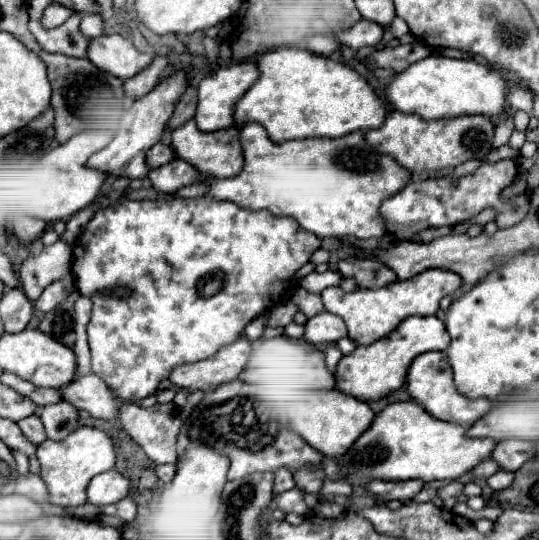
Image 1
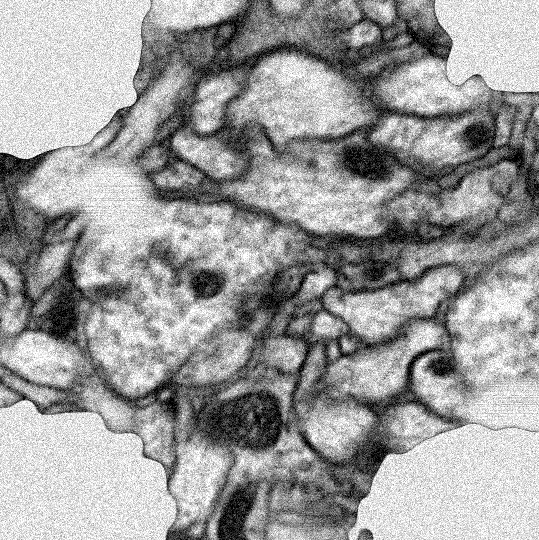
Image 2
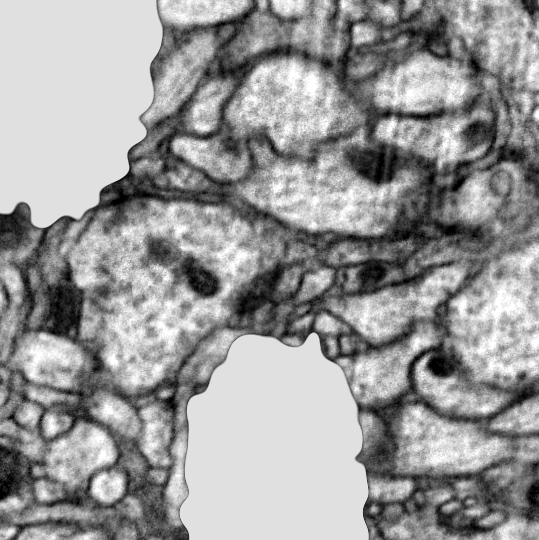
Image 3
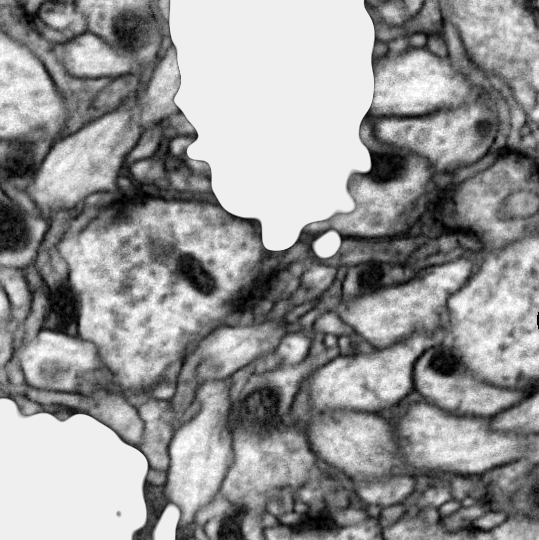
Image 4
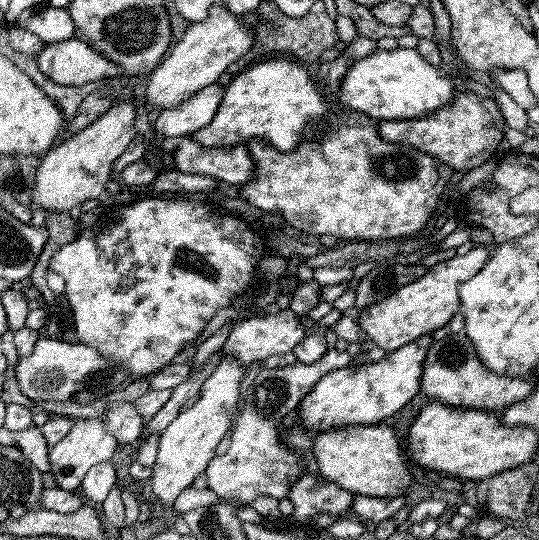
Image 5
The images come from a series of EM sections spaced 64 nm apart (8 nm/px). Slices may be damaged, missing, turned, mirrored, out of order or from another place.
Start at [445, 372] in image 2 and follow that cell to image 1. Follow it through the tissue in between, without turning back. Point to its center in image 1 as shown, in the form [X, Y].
[430, 381]

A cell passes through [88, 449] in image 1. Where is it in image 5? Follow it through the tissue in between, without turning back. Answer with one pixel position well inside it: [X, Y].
[86, 445]

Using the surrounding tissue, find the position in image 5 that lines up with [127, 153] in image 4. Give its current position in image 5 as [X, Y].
[117, 158]

